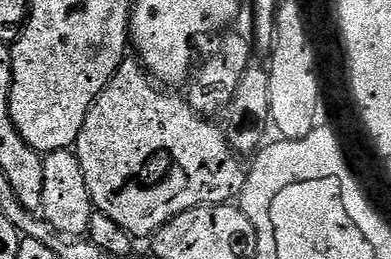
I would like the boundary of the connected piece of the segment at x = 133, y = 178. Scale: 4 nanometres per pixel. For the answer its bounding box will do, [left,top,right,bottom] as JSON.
[76,56,247,240]

